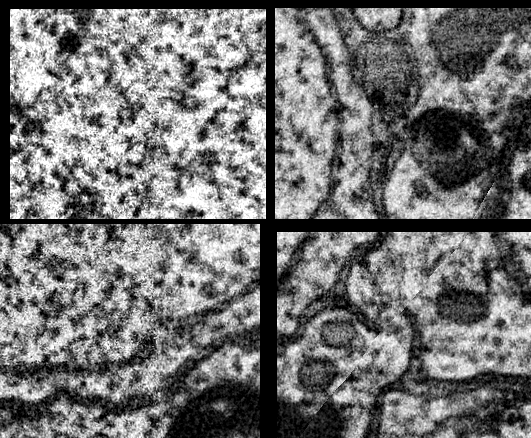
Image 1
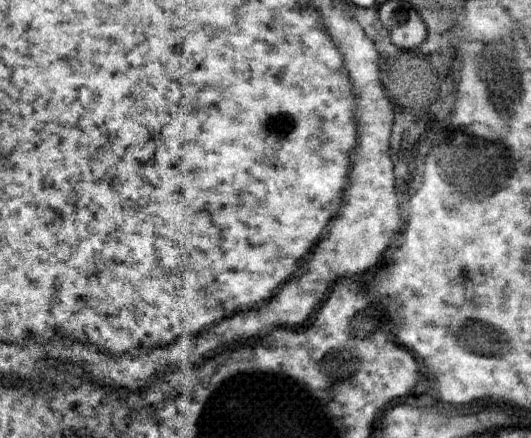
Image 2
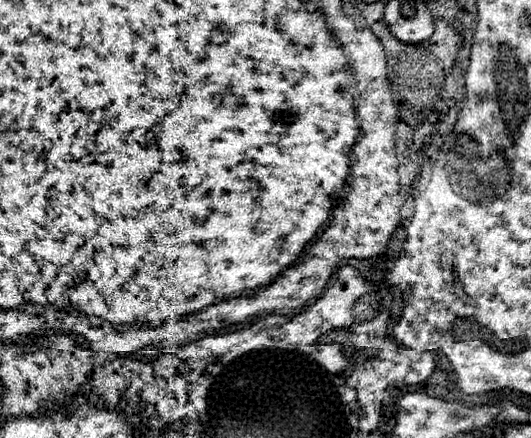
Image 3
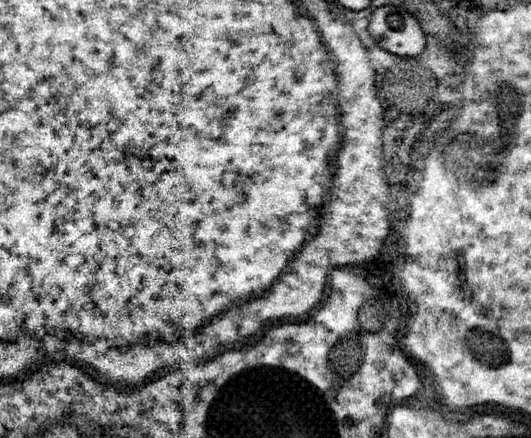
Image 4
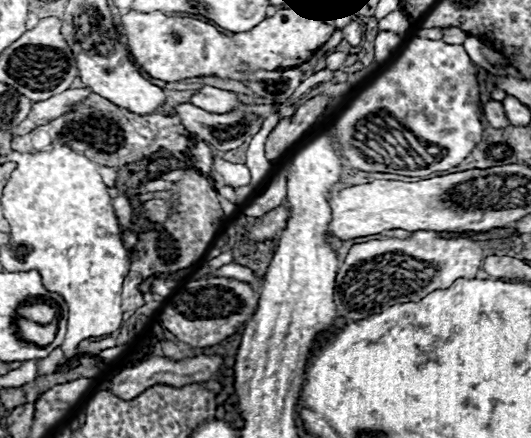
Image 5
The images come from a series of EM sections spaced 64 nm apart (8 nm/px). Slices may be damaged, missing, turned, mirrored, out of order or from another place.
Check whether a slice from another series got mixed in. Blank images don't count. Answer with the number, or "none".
5

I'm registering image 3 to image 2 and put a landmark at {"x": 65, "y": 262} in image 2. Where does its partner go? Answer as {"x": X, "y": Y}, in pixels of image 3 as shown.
{"x": 61, "y": 239}

